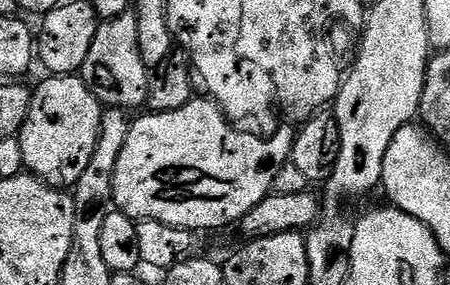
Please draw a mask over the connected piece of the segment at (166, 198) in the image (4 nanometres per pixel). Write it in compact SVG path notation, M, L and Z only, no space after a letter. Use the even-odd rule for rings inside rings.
M194 97L186 105L182 105L182 109L174 109L174 113L144 113L141 119L138 117L132 119L132 128L130 133L126 133L126 145L122 145L122 153L118 156L118 165L114 169L114 189L112 190L113 204L131 219L143 221L145 219L153 219L154 221L162 221L166 225L174 225L181 227L193 233L199 231L216 231L219 227L228 227L239 224L246 213L250 213L250 209L254 209L254 205L258 205L265 199L267 195L273 194L275 178L279 170L287 165L292 158L292 140L294 138L293 128L280 127L276 131L276 135L272 135L269 139L259 139L256 135L239 135L234 128L228 127L230 120L211 98Z

